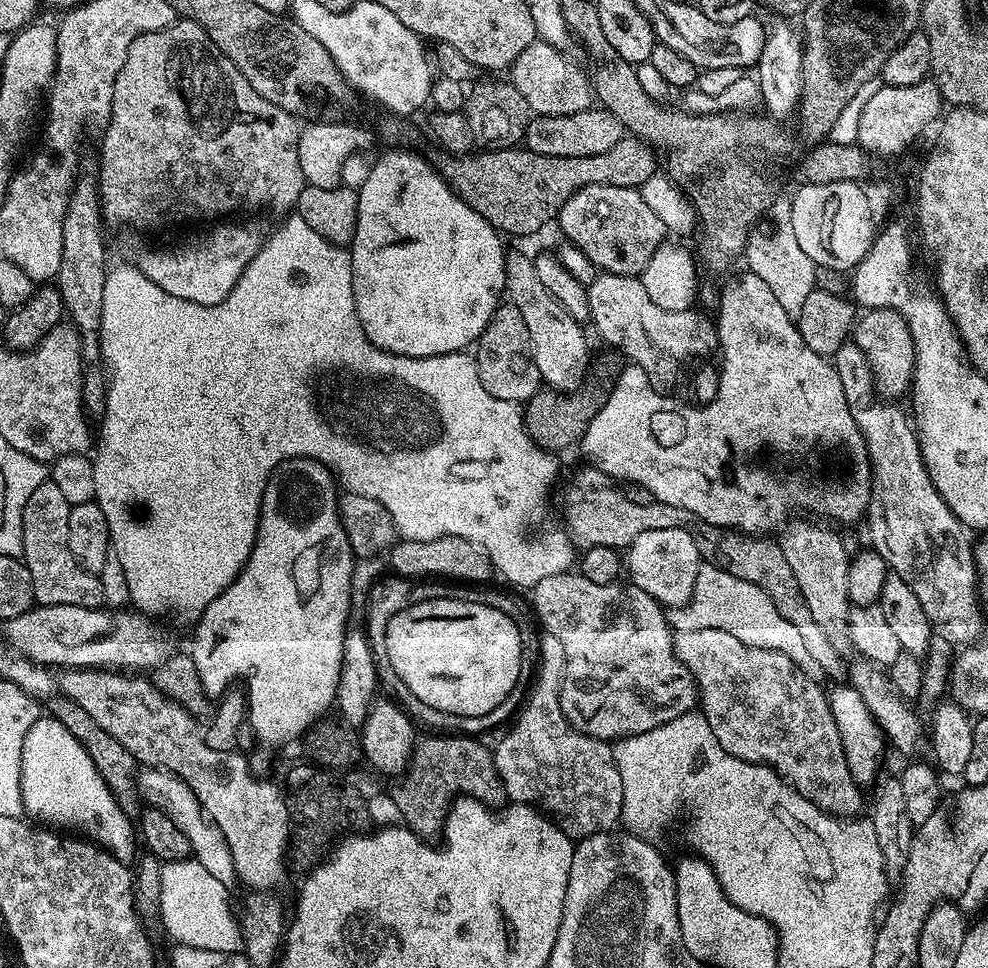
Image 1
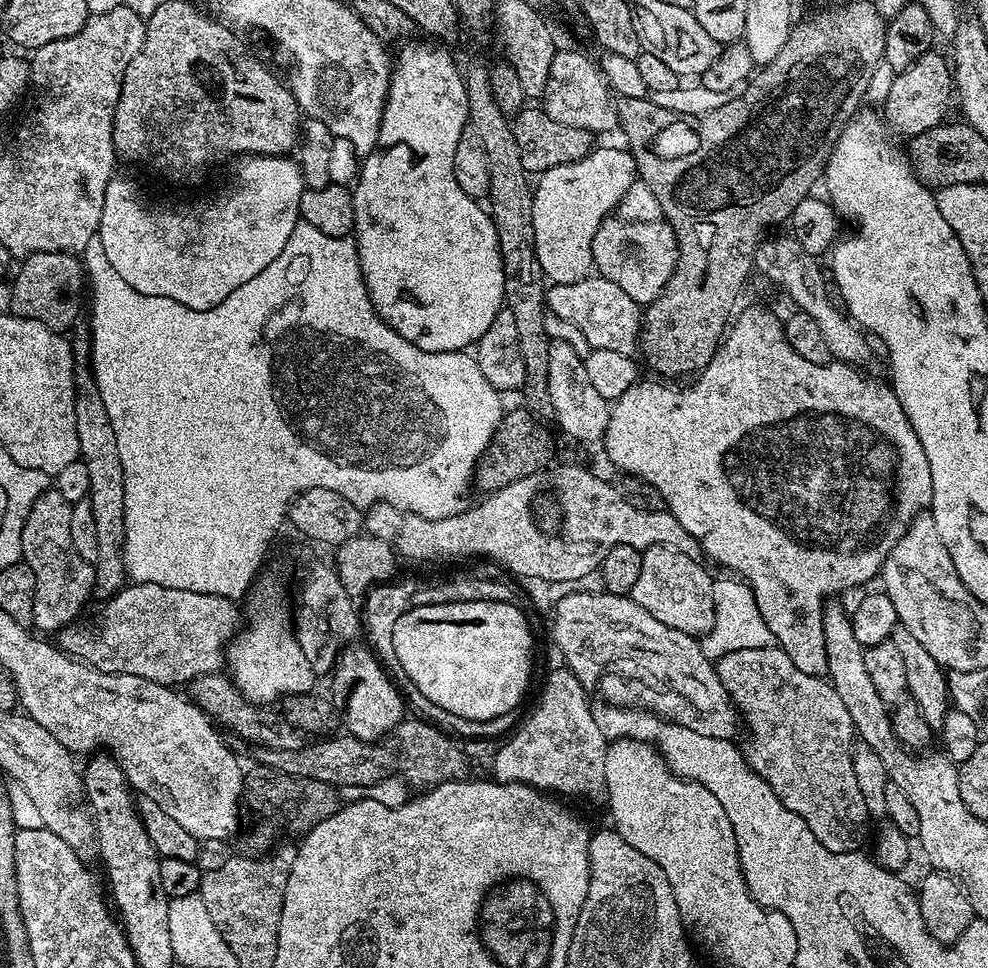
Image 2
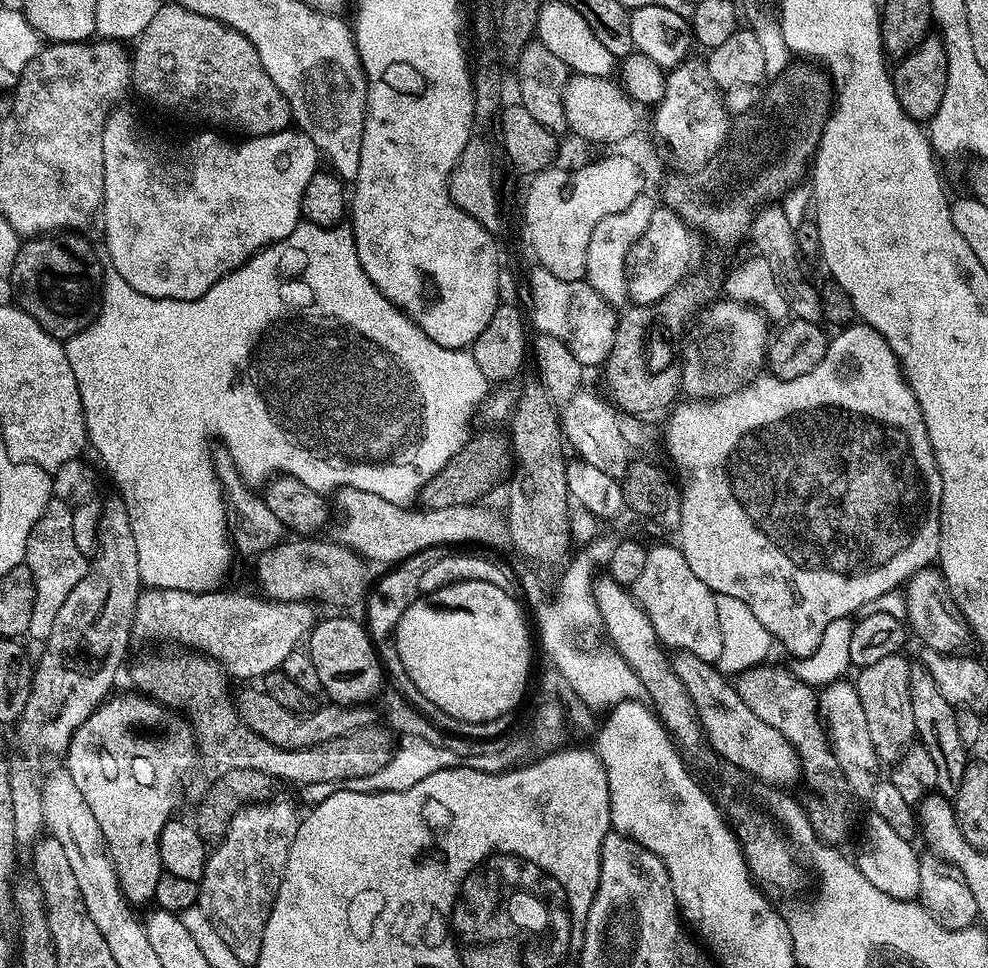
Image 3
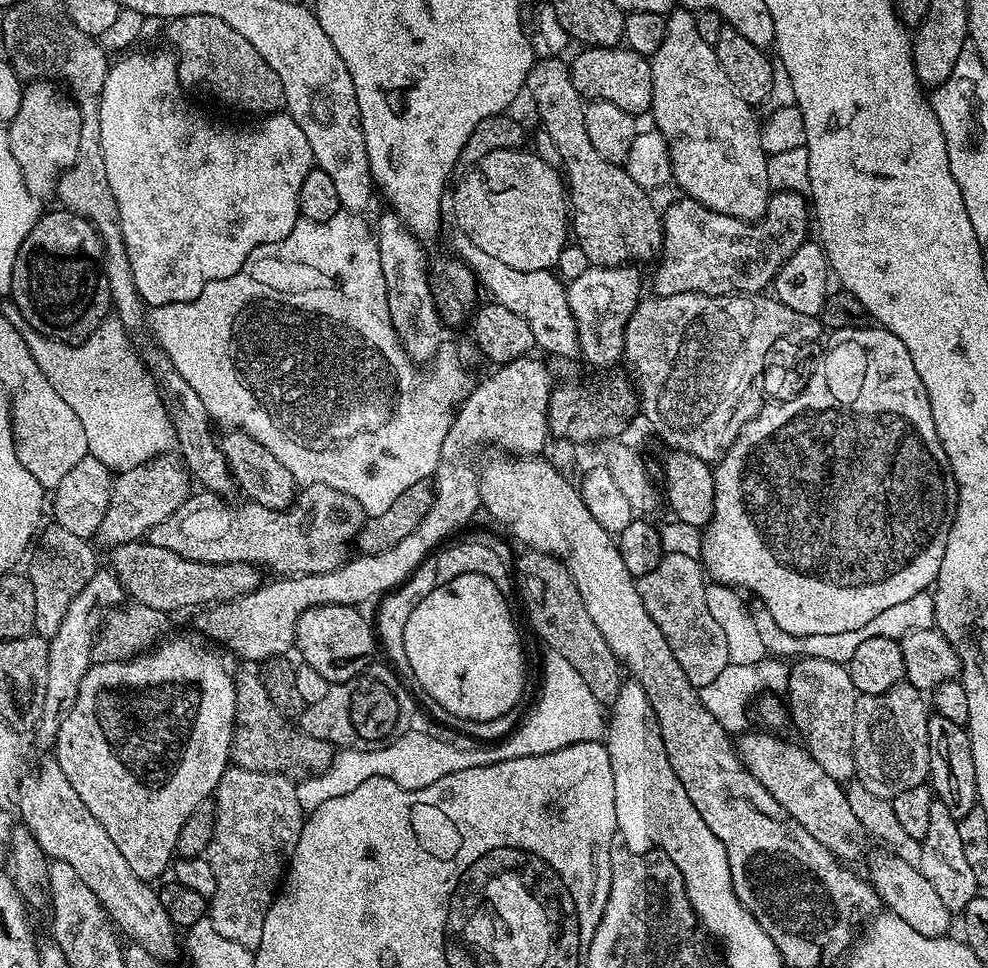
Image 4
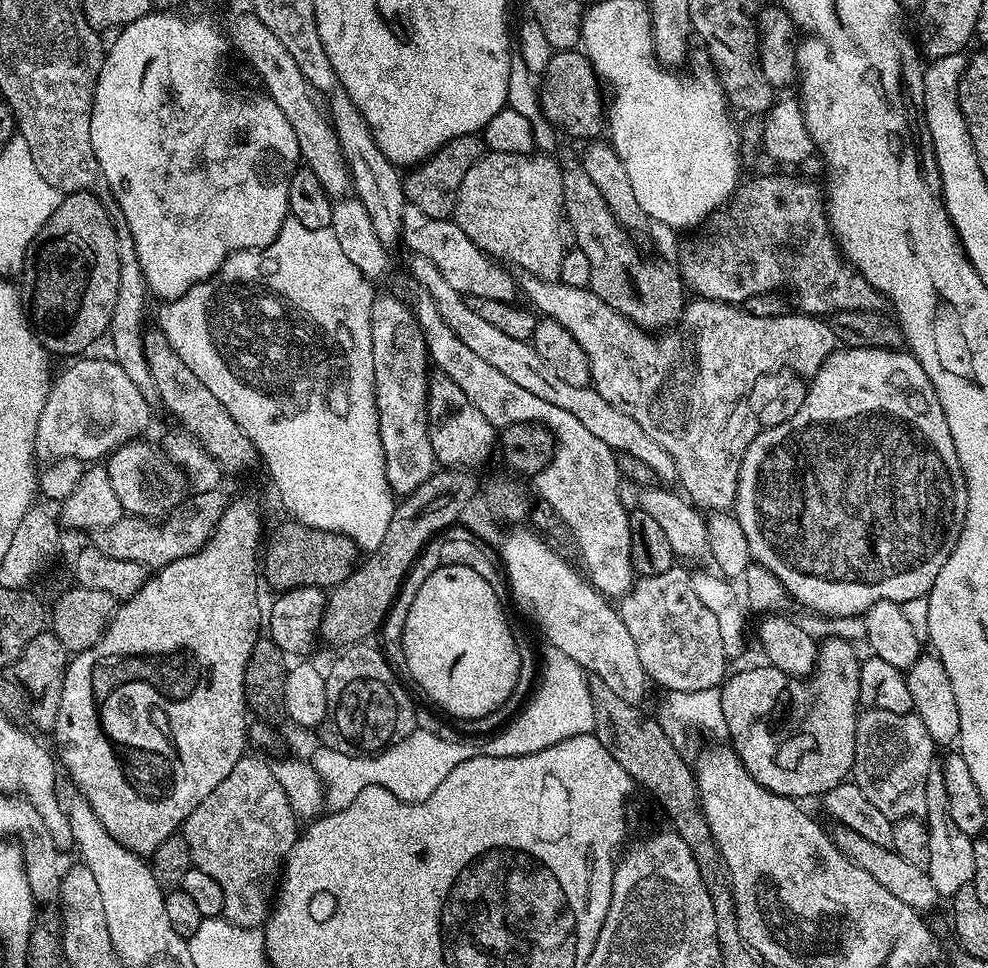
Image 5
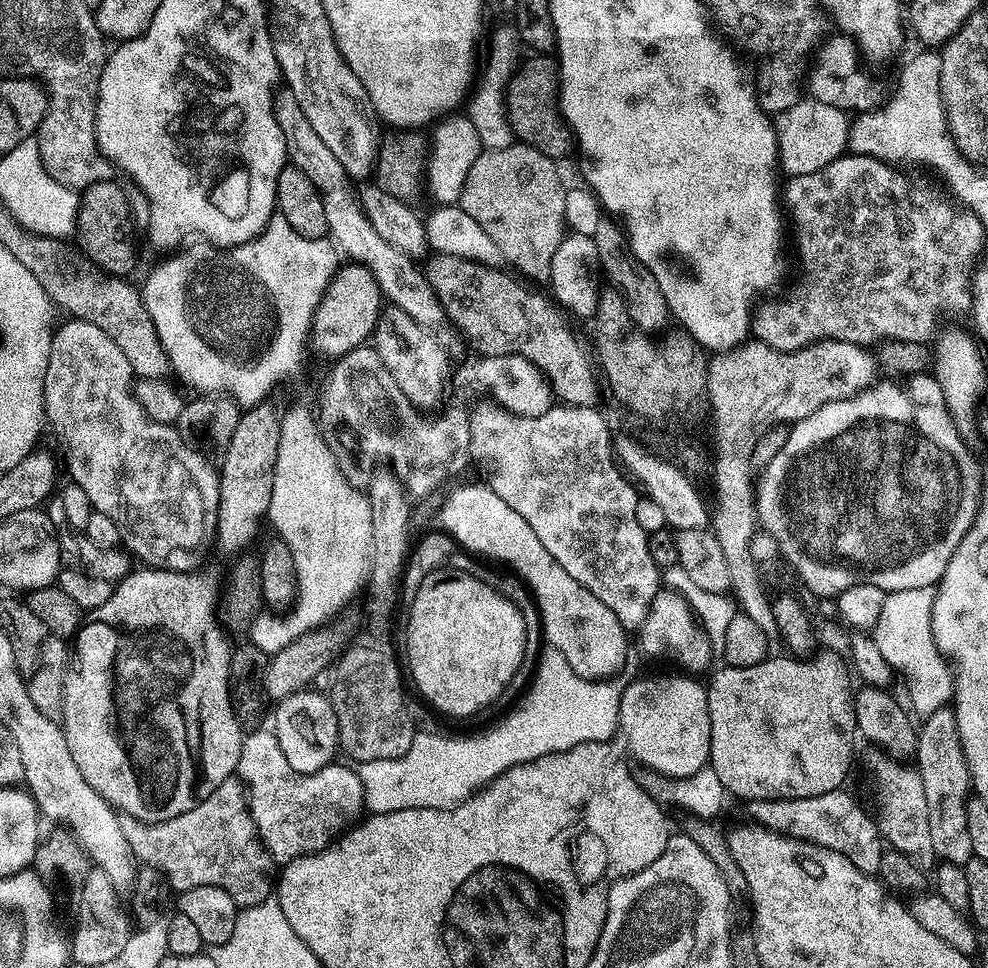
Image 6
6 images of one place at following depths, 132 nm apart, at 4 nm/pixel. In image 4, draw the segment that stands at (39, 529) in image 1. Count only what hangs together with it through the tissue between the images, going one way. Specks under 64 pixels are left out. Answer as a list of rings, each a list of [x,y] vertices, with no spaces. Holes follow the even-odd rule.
[[[54,522],[46,528],[39,533],[31,549],[32,565],[26,569],[26,575],[34,586],[35,635],[50,638],[58,630],[58,626],[62,626],[62,618],[66,618],[70,602],[74,602],[82,586],[86,586],[86,582],[90,582],[92,575],[98,571],[98,564],[92,553],[93,545],[85,537],[70,534],[70,530],[62,530],[62,526]]]

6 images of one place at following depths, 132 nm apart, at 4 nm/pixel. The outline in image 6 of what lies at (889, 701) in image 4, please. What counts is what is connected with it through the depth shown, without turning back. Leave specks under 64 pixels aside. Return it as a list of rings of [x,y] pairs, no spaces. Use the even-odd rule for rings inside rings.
[[[881,755],[876,760],[876,776],[880,781],[876,784],[876,812],[874,811],[874,819],[877,828],[880,829],[881,837],[893,849],[899,850],[909,856],[917,856],[916,854],[931,855],[930,818],[927,812],[926,793],[922,788],[922,778],[919,776],[915,767],[909,766],[909,768],[903,768],[900,765],[903,763],[897,762],[887,755]]]

